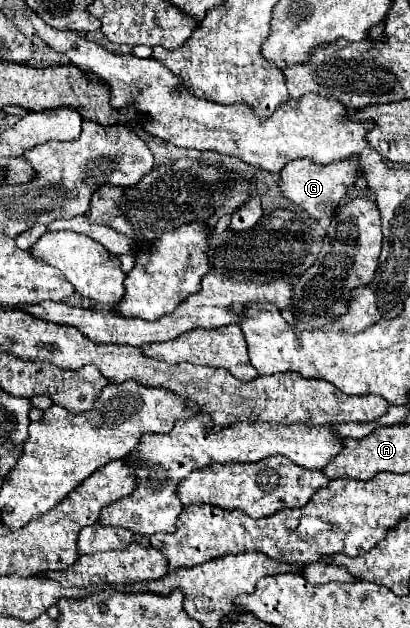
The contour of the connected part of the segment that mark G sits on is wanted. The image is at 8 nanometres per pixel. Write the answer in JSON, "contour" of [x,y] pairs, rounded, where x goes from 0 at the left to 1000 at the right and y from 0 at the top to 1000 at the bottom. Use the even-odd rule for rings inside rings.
{"contour":[[[854,247],[844,253],[815,256],[800,263],[761,260],[756,253],[727,253],[727,256],[702,260],[702,266],[693,266],[688,285],[683,285],[683,301],[712,326],[727,326],[732,333],[741,333],[761,349],[795,352],[800,346],[810,346],[810,339],[829,326],[829,317],[844,311],[849,298],[859,298],[868,291],[878,272],[883,272],[883,266],[873,256],[873,247]]]}

